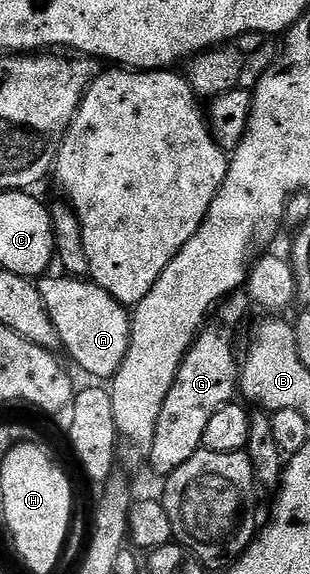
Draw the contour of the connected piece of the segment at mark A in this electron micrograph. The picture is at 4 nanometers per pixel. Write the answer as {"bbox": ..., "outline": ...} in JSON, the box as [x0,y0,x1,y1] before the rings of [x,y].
{"bbox":[36,275,131,379],"outline":[[[46,275],[36,282],[39,295],[43,297],[45,310],[61,340],[61,349],[69,352],[69,357],[85,373],[93,377],[111,379],[119,371],[123,359],[127,359],[127,347],[131,339],[131,313],[126,306],[112,297],[103,287],[94,285],[92,280],[60,275]]]}

